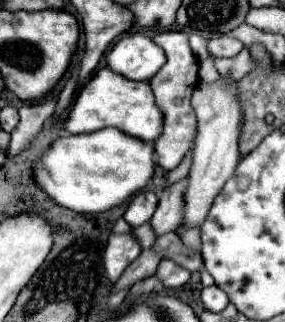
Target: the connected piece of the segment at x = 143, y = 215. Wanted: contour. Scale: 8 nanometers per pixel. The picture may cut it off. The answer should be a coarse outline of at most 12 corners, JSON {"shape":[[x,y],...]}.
{"shape":[[153,192],[131,198],[123,218],[137,228],[151,220],[157,208]]}

